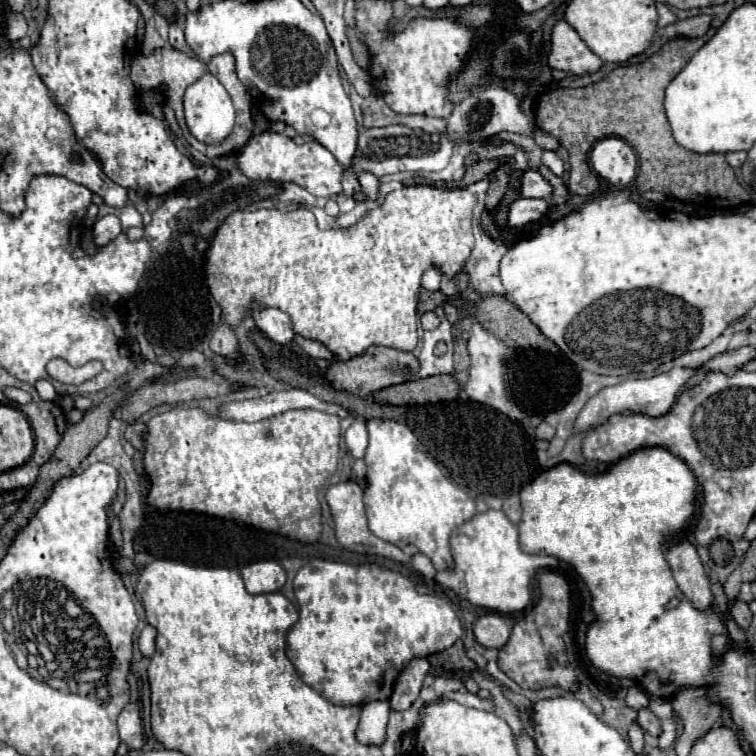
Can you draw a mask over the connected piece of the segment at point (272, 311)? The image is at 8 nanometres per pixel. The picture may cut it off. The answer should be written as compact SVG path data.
M251 304L253 308L253 320L257 322L257 326L261 328L263 334L267 334L275 344L289 348L293 344L293 322L291 316L277 310L277 308L267 308L267 310L259 310L255 304Z

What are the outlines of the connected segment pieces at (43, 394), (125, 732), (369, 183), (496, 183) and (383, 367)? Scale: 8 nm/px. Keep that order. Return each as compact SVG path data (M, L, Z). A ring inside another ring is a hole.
M39 380L39 382L35 384L35 388L37 388L41 400L55 400L55 398L57 398L57 392L55 392L53 384L47 382L47 380Z
M129 702L119 718L117 718L121 740L129 746L129 750L139 750L143 746L143 726L139 716L139 706L135 702Z
M363 174L359 178L361 186L363 186L363 194L367 194L369 198L377 198L377 190L379 190L379 180L371 174Z
M501 166L497 172L495 172L495 178L489 186L489 192L487 192L487 200L485 200L485 206L489 212L493 212L497 208L497 204L501 202L501 198L505 196L507 192L507 184L509 184L509 176L505 172L505 166Z
M375 346L375 348L369 348L363 356L355 356L355 360L349 360L345 364L335 360L333 366L327 370L327 380L337 390L347 390L349 394L365 398L369 394L375 394L375 392L387 388L387 386L409 382L409 380L413 380L413 376L417 372L419 372L419 360L417 360L415 354L401 352L401 350L395 350L395 348Z

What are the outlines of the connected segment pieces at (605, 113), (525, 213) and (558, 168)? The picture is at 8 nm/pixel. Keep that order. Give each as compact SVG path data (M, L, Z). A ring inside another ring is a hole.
M713 28L697 40L673 40L643 64L615 68L601 82L587 88L557 88L537 100L537 124L555 136L569 152L569 188L573 194L591 196L599 190L597 174L589 166L589 150L595 142L611 136L627 140L639 158L635 188L639 194L647 190L669 194L677 200L691 202L697 196L727 200L731 206L749 204L749 192L737 182L733 168L723 154L697 154L681 148L673 134L663 108L665 88L687 66L693 54L715 34ZM639 124L639 128L635 128Z
M519 198L509 208L509 226L521 228L527 224L539 222L545 212L551 210L549 200L535 200L535 198Z
M545 150L545 152L543 152L541 164L547 164L547 168L551 168L551 172L555 172L557 176L563 174L563 162L561 162L561 158L557 156L557 152L553 152L553 150Z

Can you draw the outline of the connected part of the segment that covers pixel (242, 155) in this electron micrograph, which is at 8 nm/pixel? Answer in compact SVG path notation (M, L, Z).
M263 132L259 136L253 136L245 148L237 154L237 168L243 176L251 180L281 180L281 182L295 182L303 188L307 188L315 196L335 196L341 192L341 174L343 166L335 160L335 156L321 146L317 140L295 144L289 136L277 134L277 132Z

